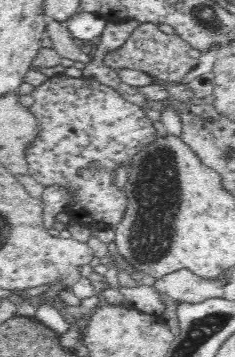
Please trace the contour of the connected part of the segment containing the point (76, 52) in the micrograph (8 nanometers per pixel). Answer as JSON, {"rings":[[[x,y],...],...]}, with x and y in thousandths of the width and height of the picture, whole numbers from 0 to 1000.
{"rings":[[[213,62],[191,84],[191,95],[226,118],[226,134],[264,162],[353,174],[362,182],[396,171],[387,146],[302,98],[302,90],[268,64]]]}

